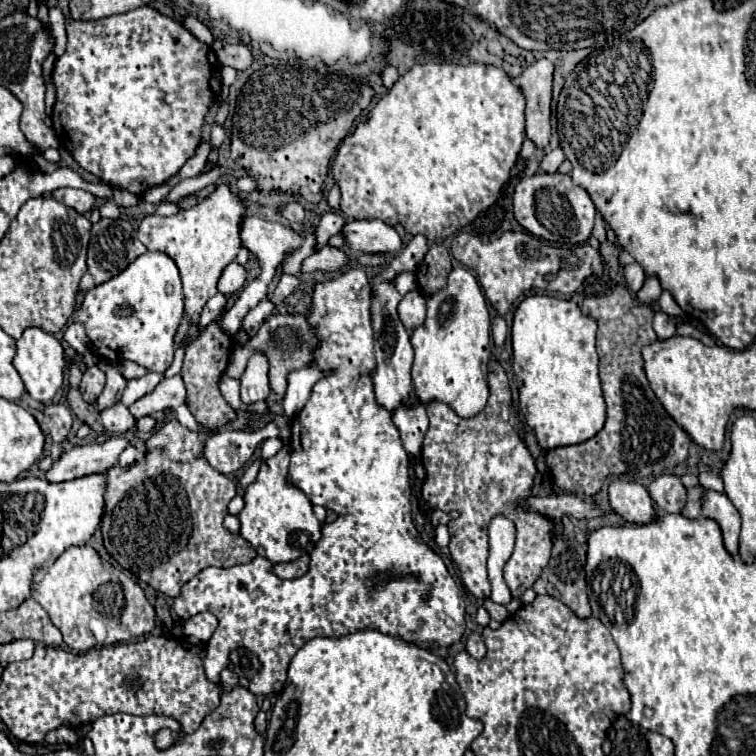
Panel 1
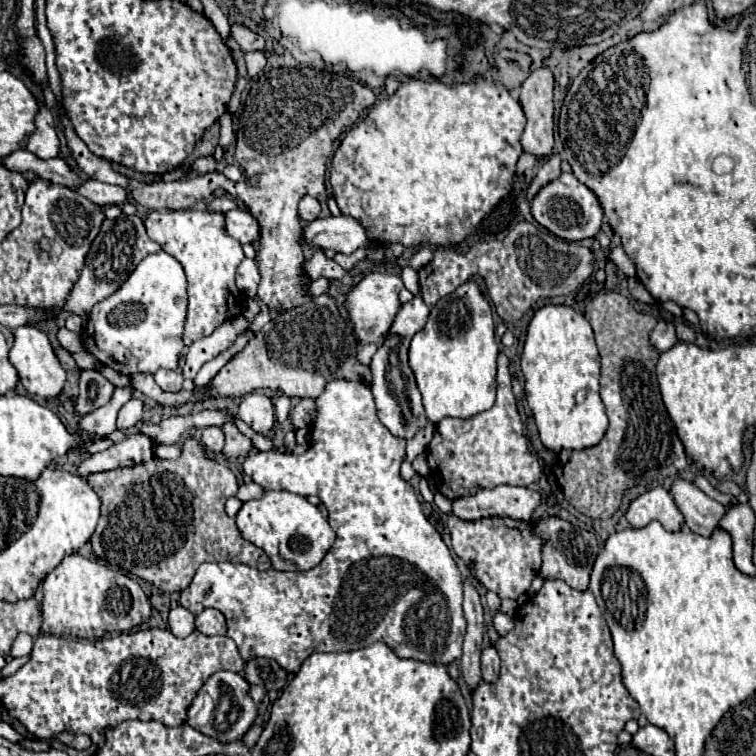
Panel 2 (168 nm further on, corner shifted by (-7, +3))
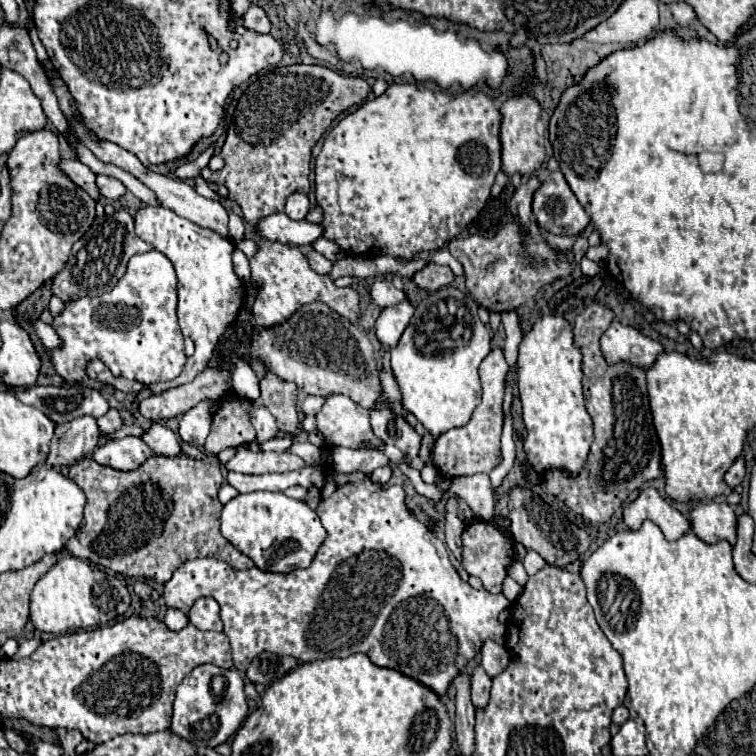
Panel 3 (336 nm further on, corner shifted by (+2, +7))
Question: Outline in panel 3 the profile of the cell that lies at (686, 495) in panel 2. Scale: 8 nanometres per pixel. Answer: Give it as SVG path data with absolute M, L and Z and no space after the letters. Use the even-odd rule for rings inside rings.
M701 501L691 509L691 529L705 543L717 543L721 539L735 545L737 539L737 515L727 503Z

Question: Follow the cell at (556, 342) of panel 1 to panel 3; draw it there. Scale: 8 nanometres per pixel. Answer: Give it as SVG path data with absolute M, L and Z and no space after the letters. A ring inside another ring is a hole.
M539 317L519 345L517 365L523 423L527 429L523 441L527 461L539 475L549 469L559 469L567 477L577 477L593 443L593 423L583 401L581 353L573 347L571 325L563 317Z

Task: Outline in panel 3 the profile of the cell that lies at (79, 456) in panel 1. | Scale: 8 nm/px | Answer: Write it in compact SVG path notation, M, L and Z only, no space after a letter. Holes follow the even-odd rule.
M139 437L113 439L93 451L93 459L97 463L113 467L117 471L133 471L141 467L151 455L151 447Z

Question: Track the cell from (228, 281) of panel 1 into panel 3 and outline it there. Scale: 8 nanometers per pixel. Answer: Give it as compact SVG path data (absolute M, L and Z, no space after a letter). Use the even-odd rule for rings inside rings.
M235 249L235 253L233 253L233 267L235 267L235 273L237 273L243 281L249 281L249 275L251 275L251 271L249 271L249 259L247 259L245 253L239 251L239 249Z

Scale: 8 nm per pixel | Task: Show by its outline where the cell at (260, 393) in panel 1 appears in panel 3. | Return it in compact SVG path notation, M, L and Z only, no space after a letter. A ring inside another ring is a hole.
M255 409L253 415L251 415L251 423L253 423L253 427L255 427L257 437L255 437L253 443L249 443L249 449L255 451L255 453L259 453L259 451L261 451L259 445L261 445L263 441L269 441L269 439L277 437L279 429L277 429L277 425L275 425L273 415L271 415L267 409Z

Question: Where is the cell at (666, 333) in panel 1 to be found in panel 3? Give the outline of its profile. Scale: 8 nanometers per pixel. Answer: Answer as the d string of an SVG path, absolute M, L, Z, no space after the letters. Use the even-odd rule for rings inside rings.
M613 321L609 329L601 335L601 353L607 365L627 361L635 367L649 369L657 361L657 357L663 353L663 345L643 335L635 327Z

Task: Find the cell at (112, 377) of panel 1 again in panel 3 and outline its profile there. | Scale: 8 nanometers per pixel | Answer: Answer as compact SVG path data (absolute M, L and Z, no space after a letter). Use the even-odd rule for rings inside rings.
M79 417L69 423L57 425L51 439L47 465L71 467L85 455L91 455L99 443L99 427L93 417Z

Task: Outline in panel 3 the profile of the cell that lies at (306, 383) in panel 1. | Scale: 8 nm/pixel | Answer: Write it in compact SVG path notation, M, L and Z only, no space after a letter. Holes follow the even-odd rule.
M409 301L393 305L393 307L385 307L381 311L381 315L375 321L375 335L381 341L381 345L385 345L385 347L397 345L401 333L409 325L409 319L413 317L413 311L415 309Z

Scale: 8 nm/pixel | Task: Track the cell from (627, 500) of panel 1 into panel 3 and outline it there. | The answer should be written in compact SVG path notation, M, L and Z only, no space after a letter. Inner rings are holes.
M653 487L643 489L639 497L623 509L623 521L633 531L639 529L647 519L663 531L667 541L677 541L691 529L689 519L673 509Z

